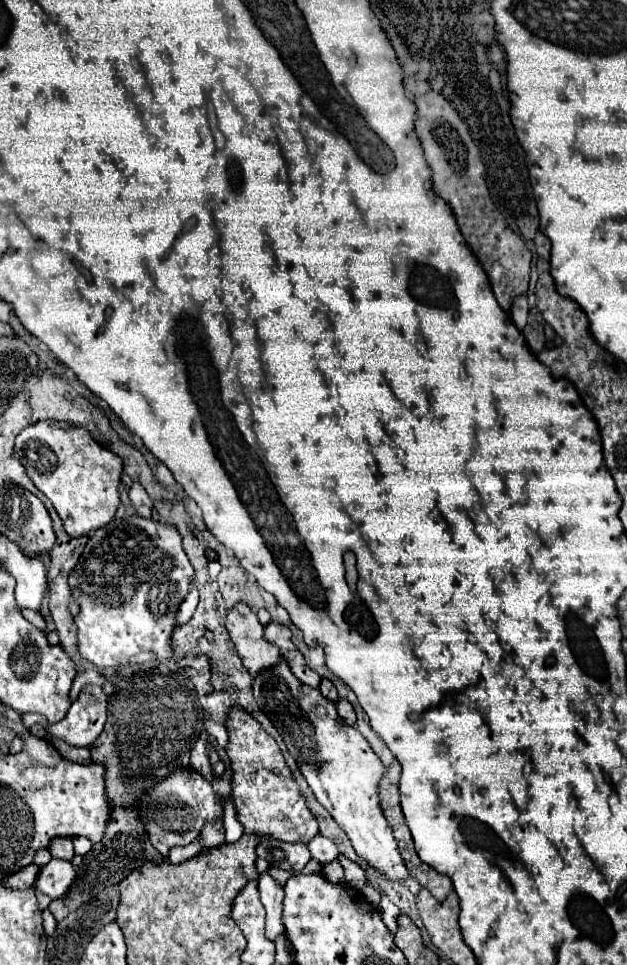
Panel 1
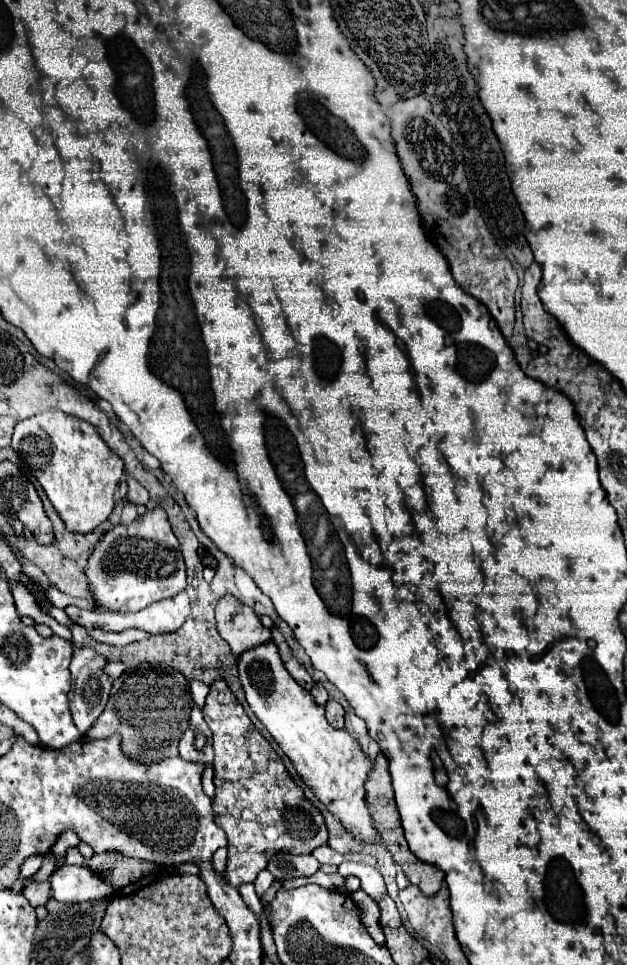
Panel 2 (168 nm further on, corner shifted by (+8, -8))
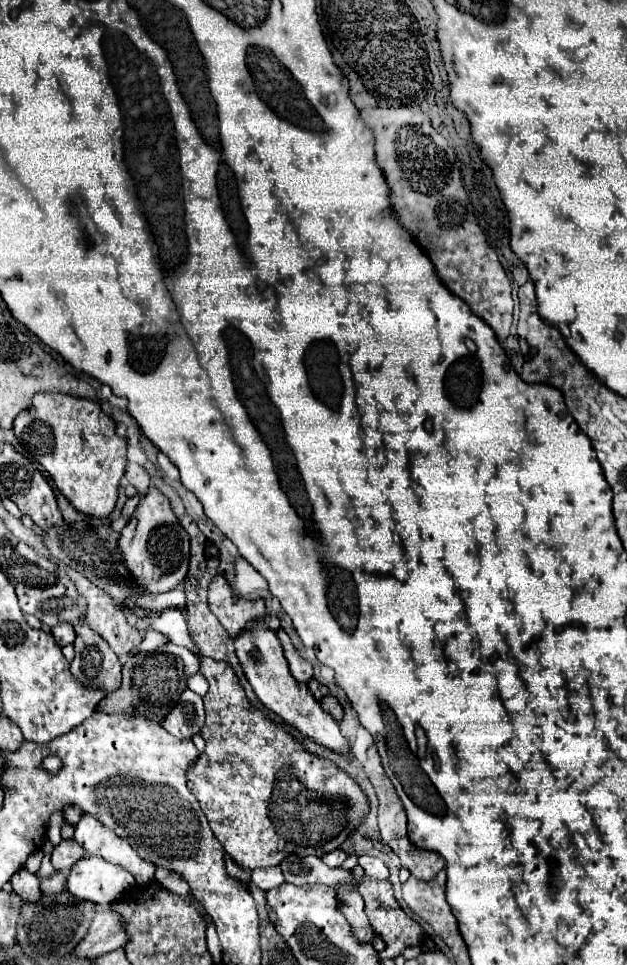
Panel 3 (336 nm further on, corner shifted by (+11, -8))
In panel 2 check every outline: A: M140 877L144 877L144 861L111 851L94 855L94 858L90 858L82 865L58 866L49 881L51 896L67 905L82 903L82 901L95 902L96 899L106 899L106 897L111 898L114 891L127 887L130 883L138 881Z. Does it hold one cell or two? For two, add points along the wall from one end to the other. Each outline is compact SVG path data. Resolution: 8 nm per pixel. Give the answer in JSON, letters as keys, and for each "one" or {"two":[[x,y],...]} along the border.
{"A":{"two":[[86,863],[103,878],[106,878],[114,890]]}}

